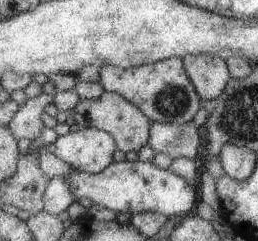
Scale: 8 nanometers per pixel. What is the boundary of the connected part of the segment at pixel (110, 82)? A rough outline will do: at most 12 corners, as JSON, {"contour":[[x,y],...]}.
{"contour":[[181,57],[99,66],[105,91],[150,122],[182,125],[201,107]]}

